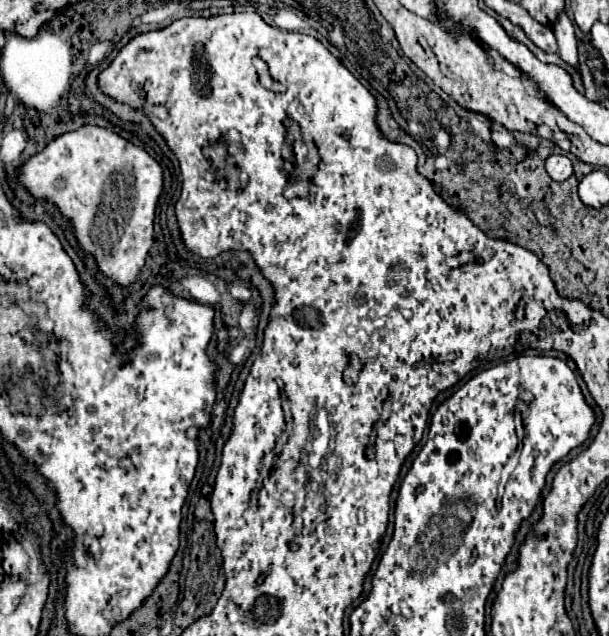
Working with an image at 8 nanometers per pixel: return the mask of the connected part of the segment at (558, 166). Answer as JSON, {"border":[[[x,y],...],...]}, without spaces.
{"border":[[[550,155],[546,159],[546,173],[554,181],[566,181],[572,175],[572,163],[566,155]]]}

